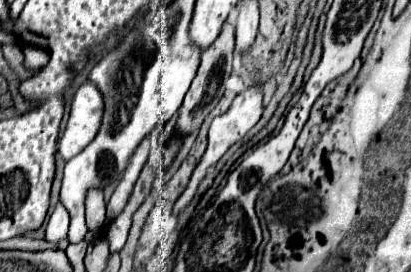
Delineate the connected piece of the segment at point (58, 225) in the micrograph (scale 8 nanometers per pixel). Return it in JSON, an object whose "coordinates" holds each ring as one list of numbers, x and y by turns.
{"coordinates":[[59,201,51,219,49,219,45,239,51,241,51,243,57,243,57,241,67,237,67,229,69,229,69,213,63,209,63,203]]}

